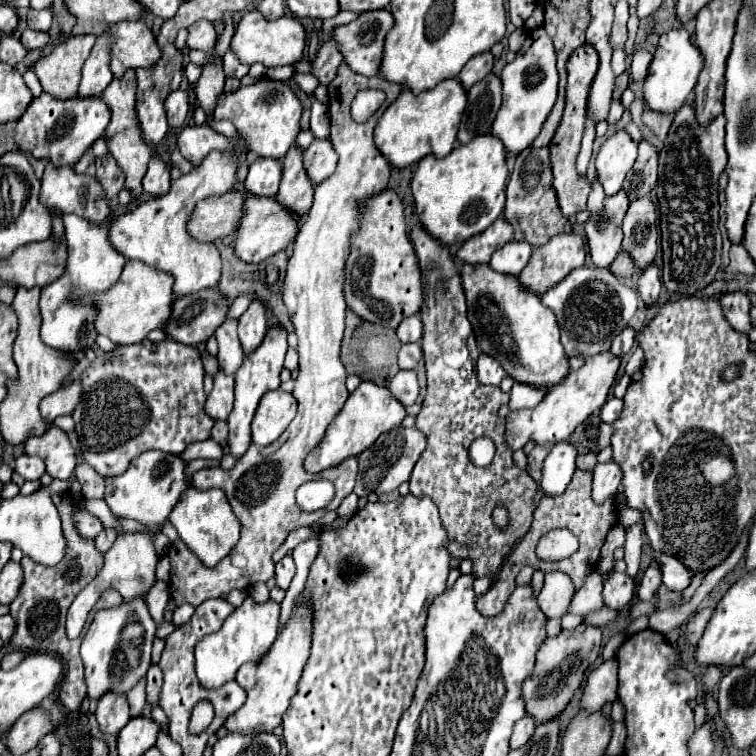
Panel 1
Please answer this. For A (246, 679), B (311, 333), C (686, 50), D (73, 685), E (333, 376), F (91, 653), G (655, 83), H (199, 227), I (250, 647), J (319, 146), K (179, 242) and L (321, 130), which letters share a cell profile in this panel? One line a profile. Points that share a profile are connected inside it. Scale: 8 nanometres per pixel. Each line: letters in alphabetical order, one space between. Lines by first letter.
A
B E
C G
D
F
H
I
J
K
L

